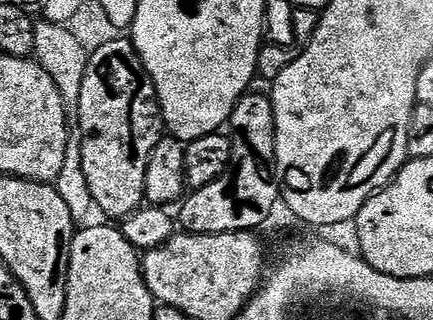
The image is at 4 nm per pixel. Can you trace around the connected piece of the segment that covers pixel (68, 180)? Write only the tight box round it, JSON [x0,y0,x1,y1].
[33,18,94,222]

